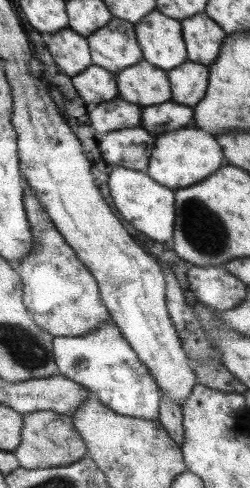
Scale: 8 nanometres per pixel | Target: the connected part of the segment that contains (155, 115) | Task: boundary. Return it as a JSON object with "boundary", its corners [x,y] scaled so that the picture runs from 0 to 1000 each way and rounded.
{"boundary":[[[636,213],[572,225],[572,262],[620,275],[668,275],[740,262],[772,246],[772,225],[724,213]]]}

